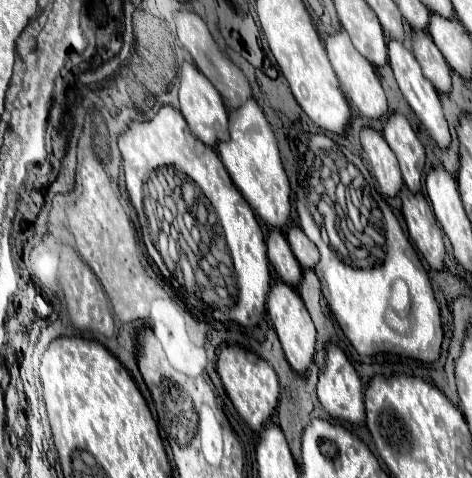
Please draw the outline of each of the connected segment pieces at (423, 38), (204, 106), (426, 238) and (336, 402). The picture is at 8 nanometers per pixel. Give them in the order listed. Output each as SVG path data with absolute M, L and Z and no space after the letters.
M427 31L413 33L413 55L419 61L423 75L433 83L439 93L449 95L451 91L451 69L443 55L439 53L437 45L431 41Z
M183 63L179 69L179 81L181 115L185 117L191 133L207 147L215 147L219 141L227 141L227 109L217 89L209 83L209 79L193 63Z
M407 187L401 189L403 201L403 217L407 223L407 231L419 253L425 257L431 269L443 269L445 245L443 245L443 231L431 213L429 203L421 193L411 193Z
M337 345L327 347L325 369L319 375L317 397L325 411L347 423L361 423L365 419L363 383Z

